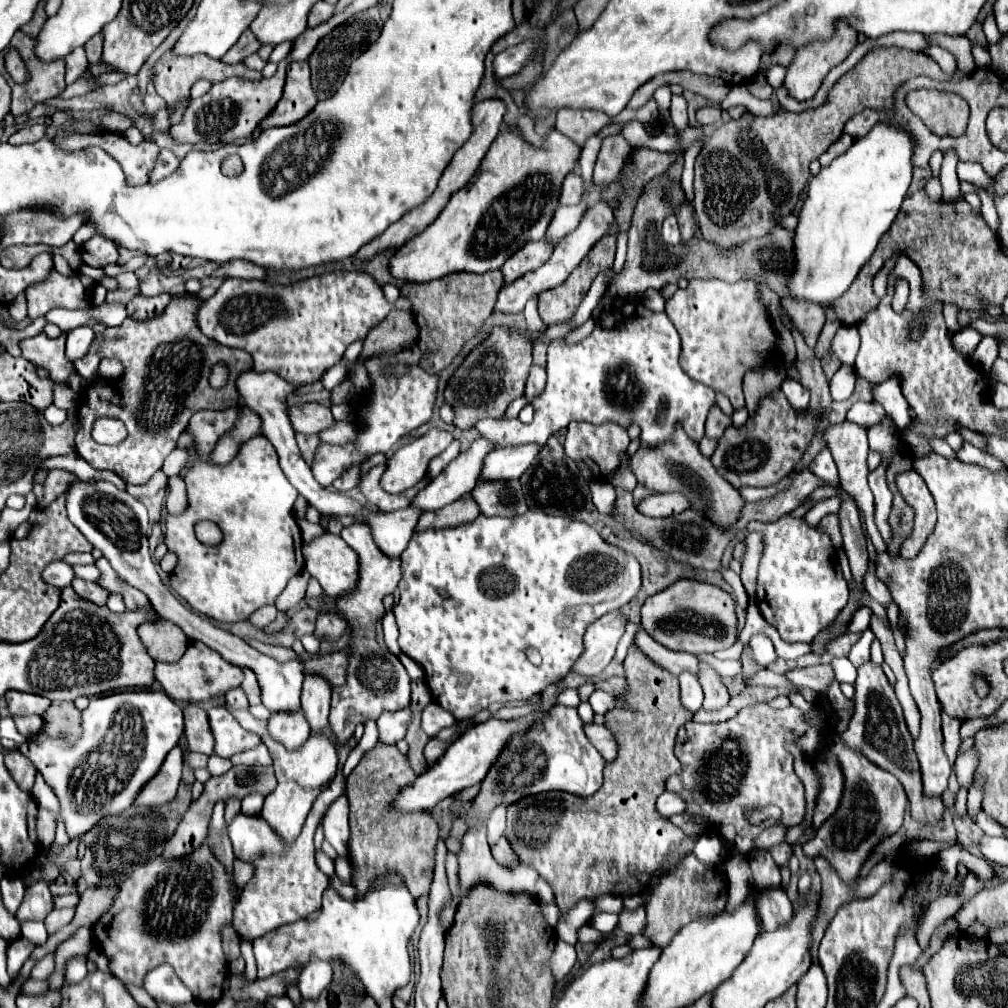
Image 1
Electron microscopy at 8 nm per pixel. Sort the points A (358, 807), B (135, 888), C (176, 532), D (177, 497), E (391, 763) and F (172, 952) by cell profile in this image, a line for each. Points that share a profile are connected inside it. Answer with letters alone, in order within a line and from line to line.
A E
B F
C
D

